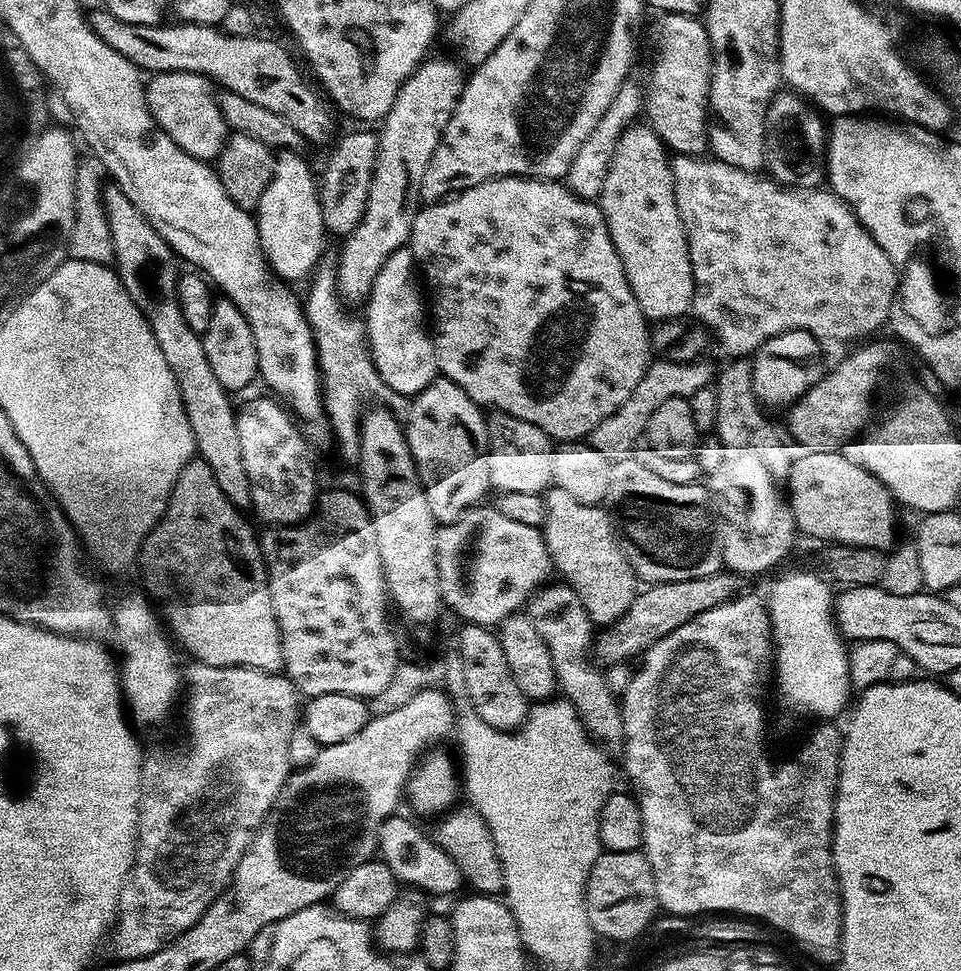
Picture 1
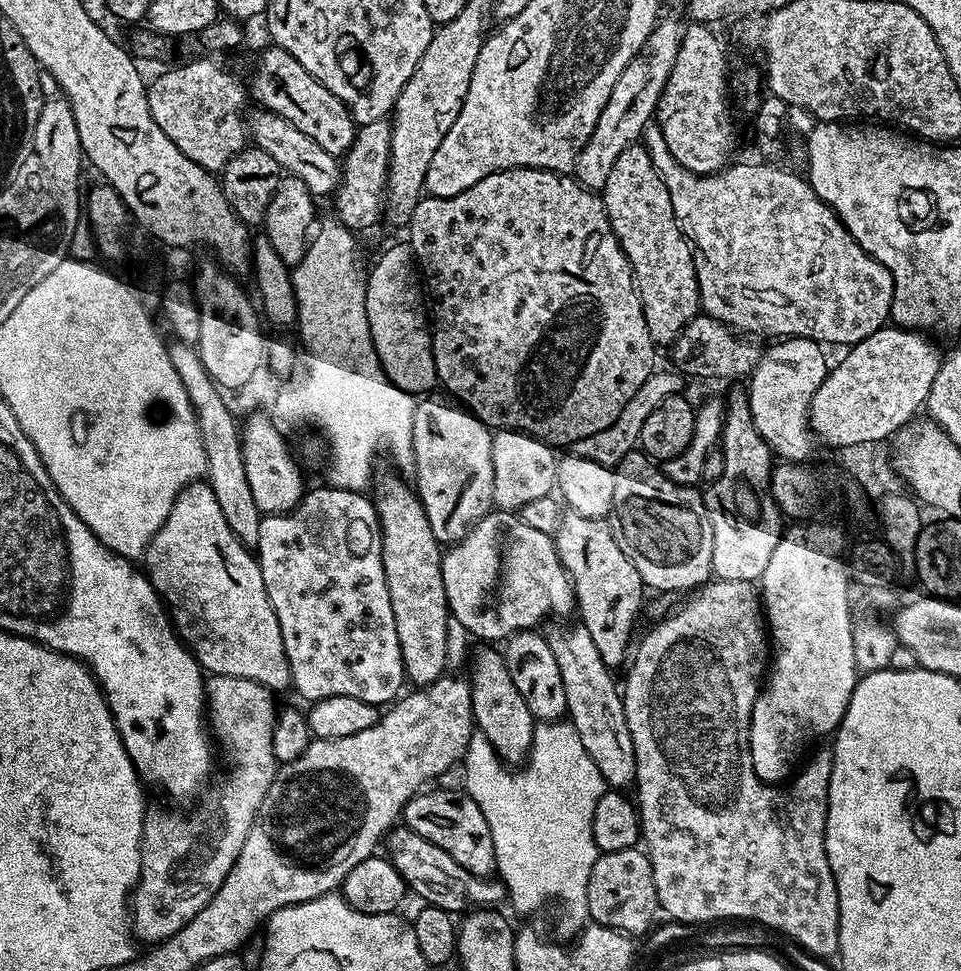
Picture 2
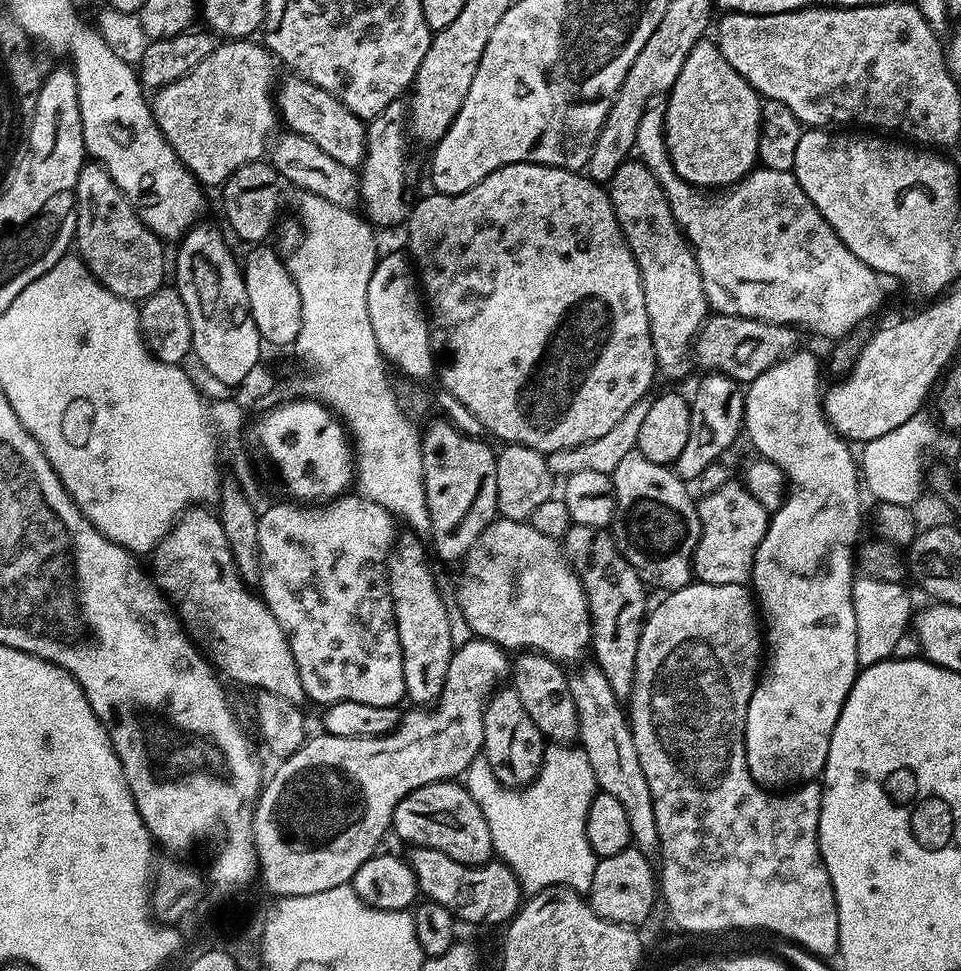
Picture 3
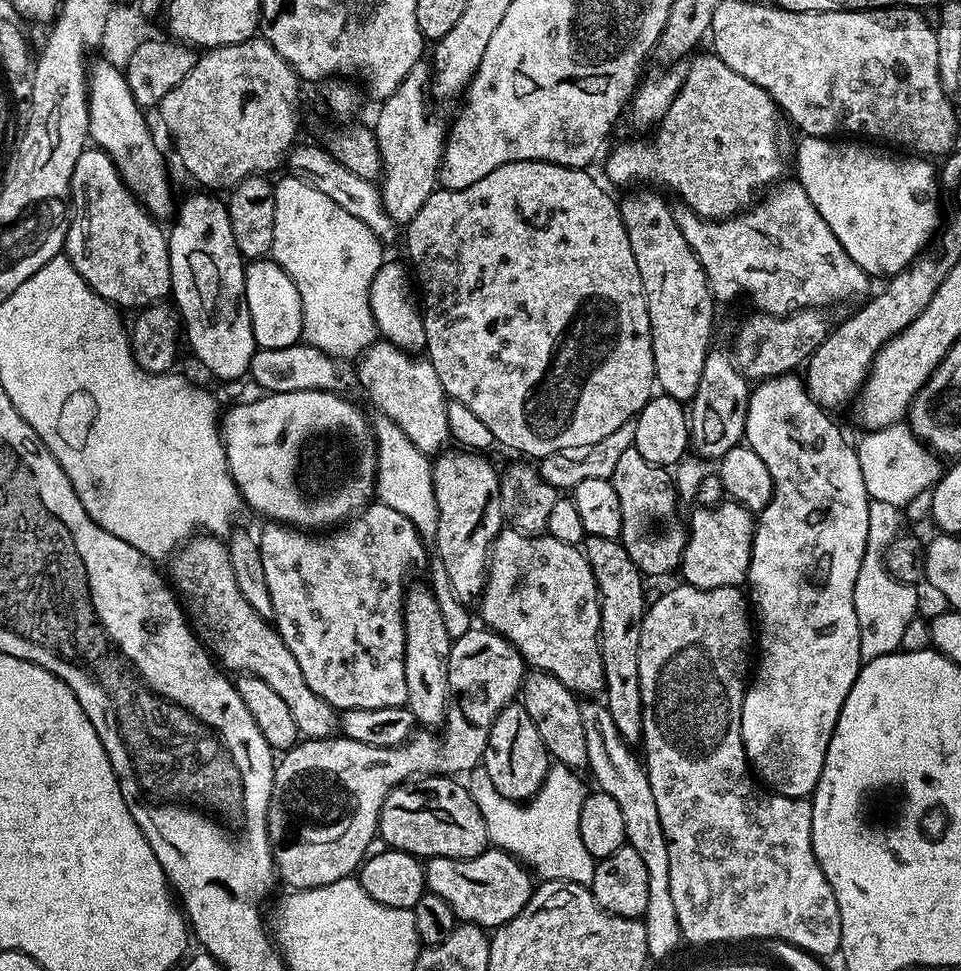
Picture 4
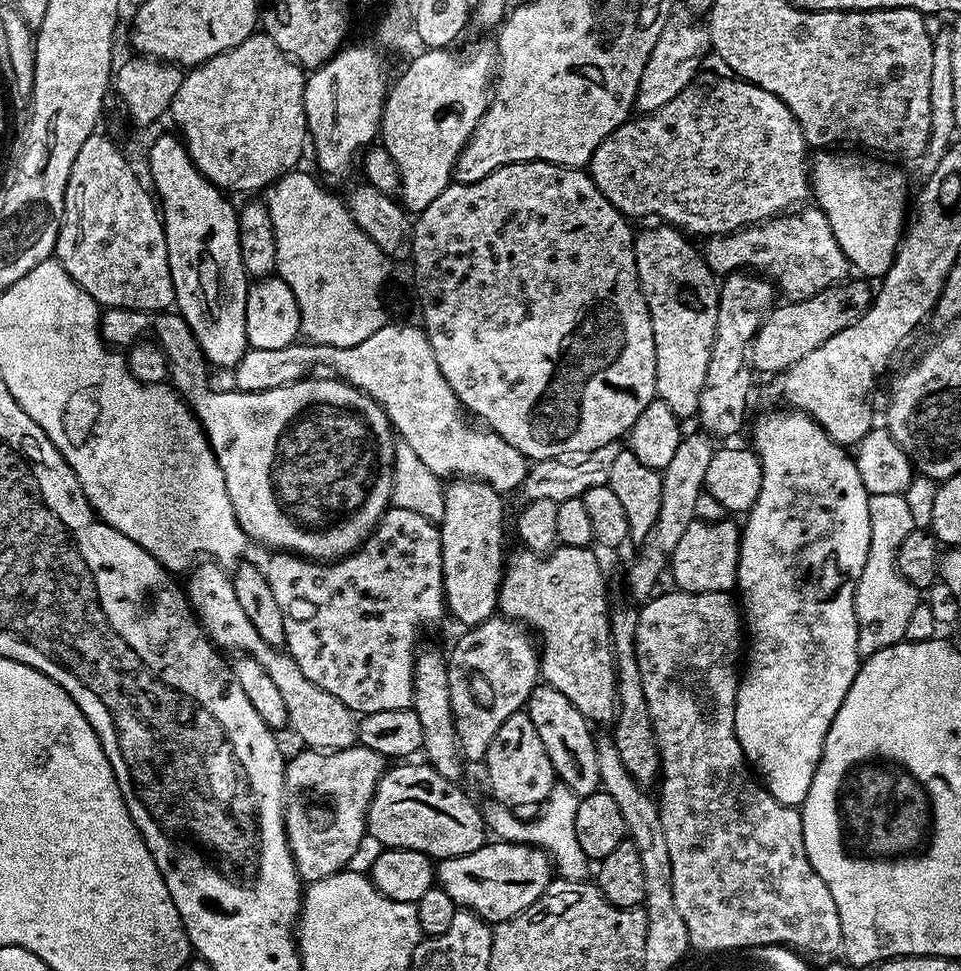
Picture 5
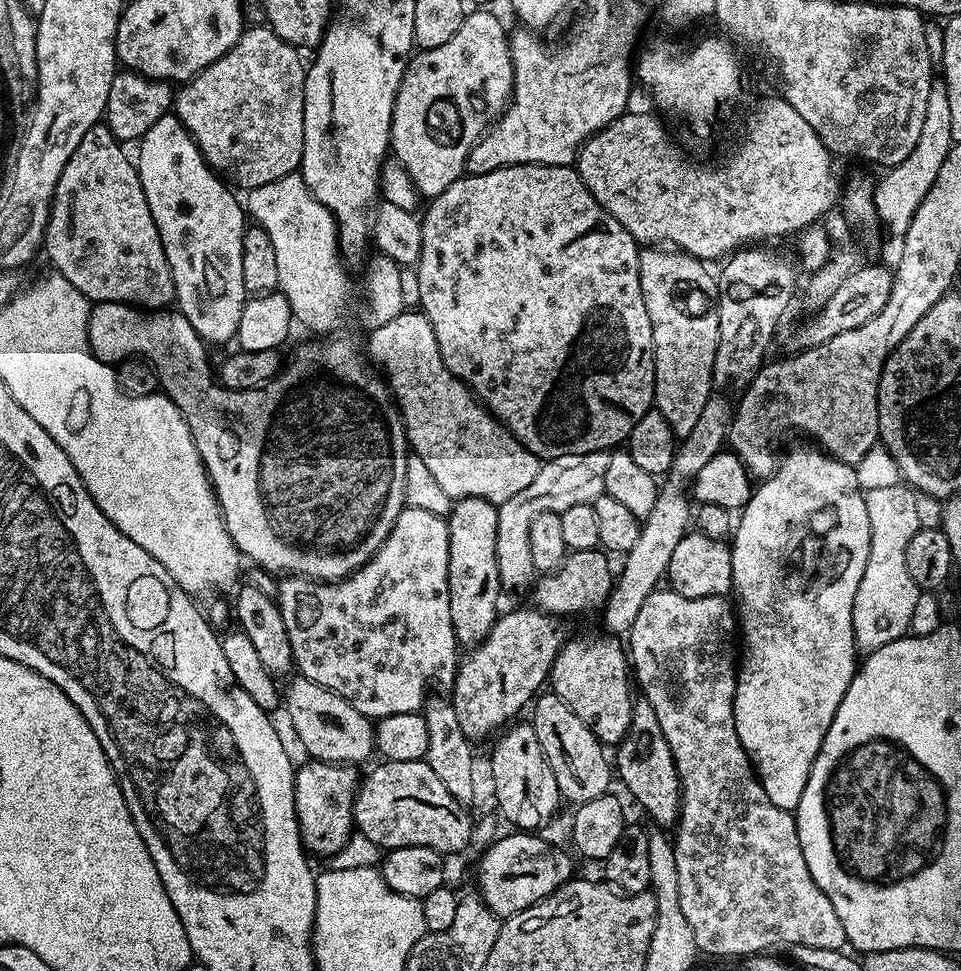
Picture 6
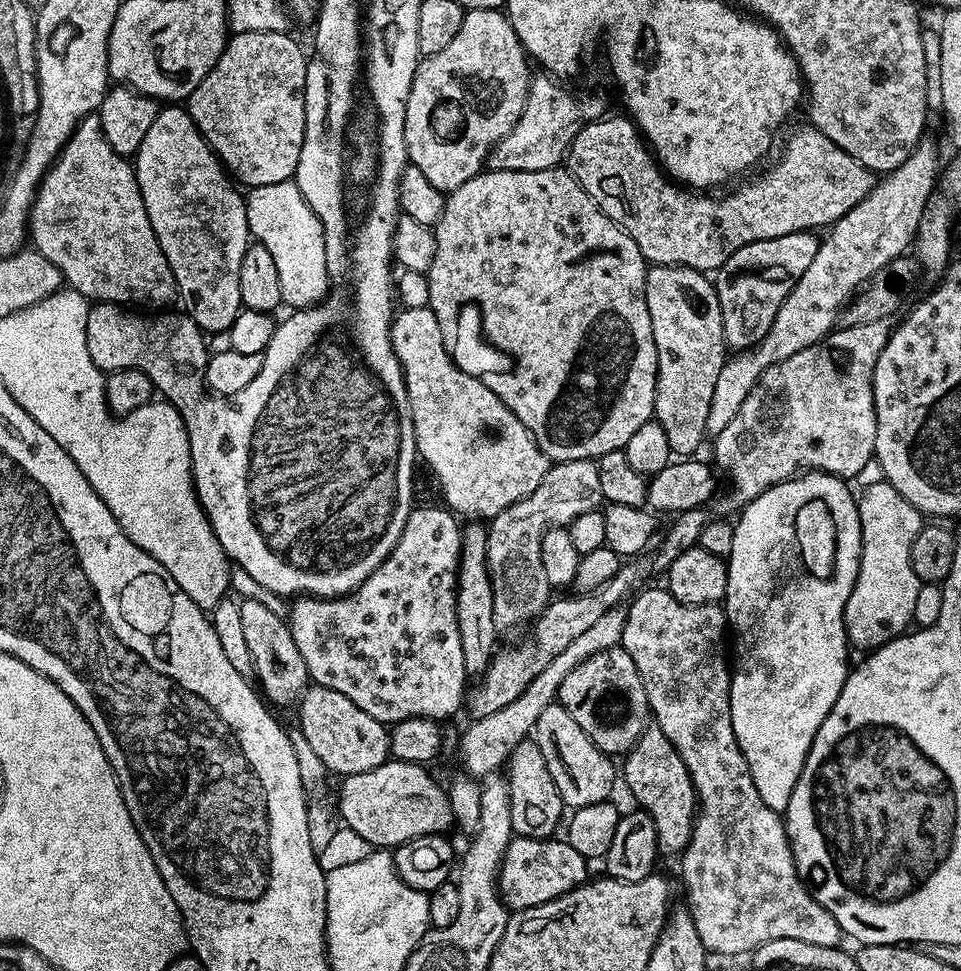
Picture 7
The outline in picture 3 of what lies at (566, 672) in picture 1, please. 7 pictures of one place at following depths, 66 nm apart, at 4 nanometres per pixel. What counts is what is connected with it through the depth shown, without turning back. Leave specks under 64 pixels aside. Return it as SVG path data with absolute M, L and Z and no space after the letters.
M592 662L580 667L568 677L570 694L574 694L574 706L578 712L579 747L584 749L590 770L594 770L597 789L618 798L626 809L634 847L644 856L655 857L659 853L660 843L658 828L654 826L654 804L650 786L646 786L646 774L642 774L642 762L638 762L638 750L634 750L630 721L622 702L617 699L614 690L610 690L606 674L602 674L602 670Z

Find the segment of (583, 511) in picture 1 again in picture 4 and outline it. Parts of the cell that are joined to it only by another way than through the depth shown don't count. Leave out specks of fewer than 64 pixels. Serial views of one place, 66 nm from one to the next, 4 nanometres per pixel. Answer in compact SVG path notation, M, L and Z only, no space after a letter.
M588 536L583 541L582 551L590 562L600 595L600 649L604 671L602 702L610 710L610 718L614 718L618 734L622 734L627 744L636 746L642 738L642 690L638 678L638 650L646 611L645 581L640 569L634 566L630 554L626 554L624 545L615 540Z

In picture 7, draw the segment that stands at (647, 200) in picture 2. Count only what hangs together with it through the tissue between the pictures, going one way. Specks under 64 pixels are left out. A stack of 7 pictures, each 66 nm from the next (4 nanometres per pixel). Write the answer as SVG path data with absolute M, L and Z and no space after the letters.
M658 264L648 268L646 306L650 310L654 346L658 354L654 419L662 426L662 430L666 430L666 442L670 442L670 450L677 457L688 458L699 453L696 451L700 443L706 440L706 417L710 415L714 385L718 383L718 374L722 374L726 359L722 306L718 302L715 283L705 273L681 264Z

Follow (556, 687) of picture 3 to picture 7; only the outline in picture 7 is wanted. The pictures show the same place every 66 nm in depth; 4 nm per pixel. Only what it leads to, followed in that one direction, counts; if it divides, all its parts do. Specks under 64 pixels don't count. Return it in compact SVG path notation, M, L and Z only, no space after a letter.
M554 702L538 714L538 722L534 729L534 739L538 750L542 750L542 758L546 758L546 766L550 770L550 778L554 778L554 786L558 786L558 794L569 809L582 806L594 806L594 802L602 802L613 794L612 787L618 784L618 768L613 757L607 756L590 738L586 738L586 730L570 718L570 710L566 710Z

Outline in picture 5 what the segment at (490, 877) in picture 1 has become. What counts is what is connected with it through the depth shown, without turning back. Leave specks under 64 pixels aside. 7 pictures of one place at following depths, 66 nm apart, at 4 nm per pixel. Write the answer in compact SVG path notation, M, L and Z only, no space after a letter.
M400 762L376 783L368 807L366 832L384 848L418 850L433 861L474 854L486 842L481 805L475 804L455 780L442 778L427 762Z

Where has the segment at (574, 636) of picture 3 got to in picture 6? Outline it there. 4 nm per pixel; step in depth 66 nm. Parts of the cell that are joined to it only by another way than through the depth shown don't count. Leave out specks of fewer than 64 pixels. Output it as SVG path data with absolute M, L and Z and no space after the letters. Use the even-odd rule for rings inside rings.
M591 548L581 552L569 551L564 565L557 572L541 575L531 589L531 603L542 612L557 618L572 616L575 612L588 612L591 608L603 609L614 587L614 568L608 565L609 557L603 551ZM615 635L576 636L565 639L552 663L551 691L555 692L605 746L615 746L630 730L634 699L634 680L630 675L630 656Z

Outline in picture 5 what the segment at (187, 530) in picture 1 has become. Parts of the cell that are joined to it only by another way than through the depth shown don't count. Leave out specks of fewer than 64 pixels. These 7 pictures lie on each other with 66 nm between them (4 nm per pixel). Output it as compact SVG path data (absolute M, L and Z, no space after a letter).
M200 562L187 573L186 579L188 604L195 612L205 636L225 653L254 658L254 662L258 662L258 666L270 674L286 705L288 728L296 731L297 738L304 743L301 745L322 752L337 752L357 743L358 720L354 713L342 702L338 702L334 694L326 694L322 686L314 686L314 682L310 682L310 678L298 670L298 662L294 662L287 651L270 646L270 642L262 642L258 630L254 630L250 618L246 618L246 613L242 611L242 606L234 595L232 577L225 569L215 562Z

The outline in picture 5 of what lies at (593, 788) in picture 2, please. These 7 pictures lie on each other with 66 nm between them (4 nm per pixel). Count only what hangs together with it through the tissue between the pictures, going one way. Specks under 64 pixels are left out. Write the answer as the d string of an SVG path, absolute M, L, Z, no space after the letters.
M557 782L552 787L547 800L544 801L540 812L532 821L519 820L513 809L504 804L488 802L483 805L484 823L489 833L493 832L496 840L509 840L512 844L531 844L540 848L552 857L555 871L565 880L588 880L590 861L582 854L582 846L578 846L578 834L574 834L574 814L580 805L580 797L572 793L565 784Z

